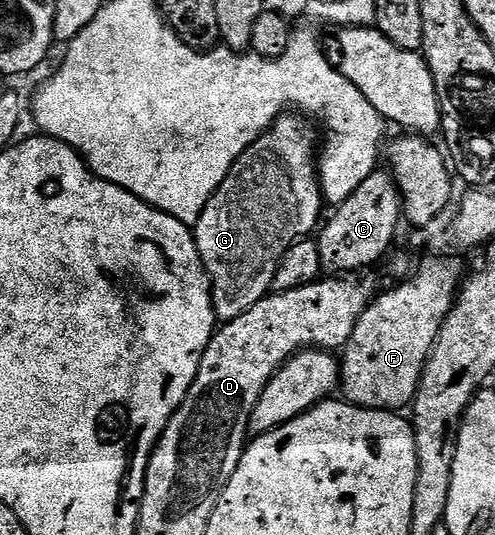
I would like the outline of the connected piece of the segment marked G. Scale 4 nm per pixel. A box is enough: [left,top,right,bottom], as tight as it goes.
[195,111,323,322]

